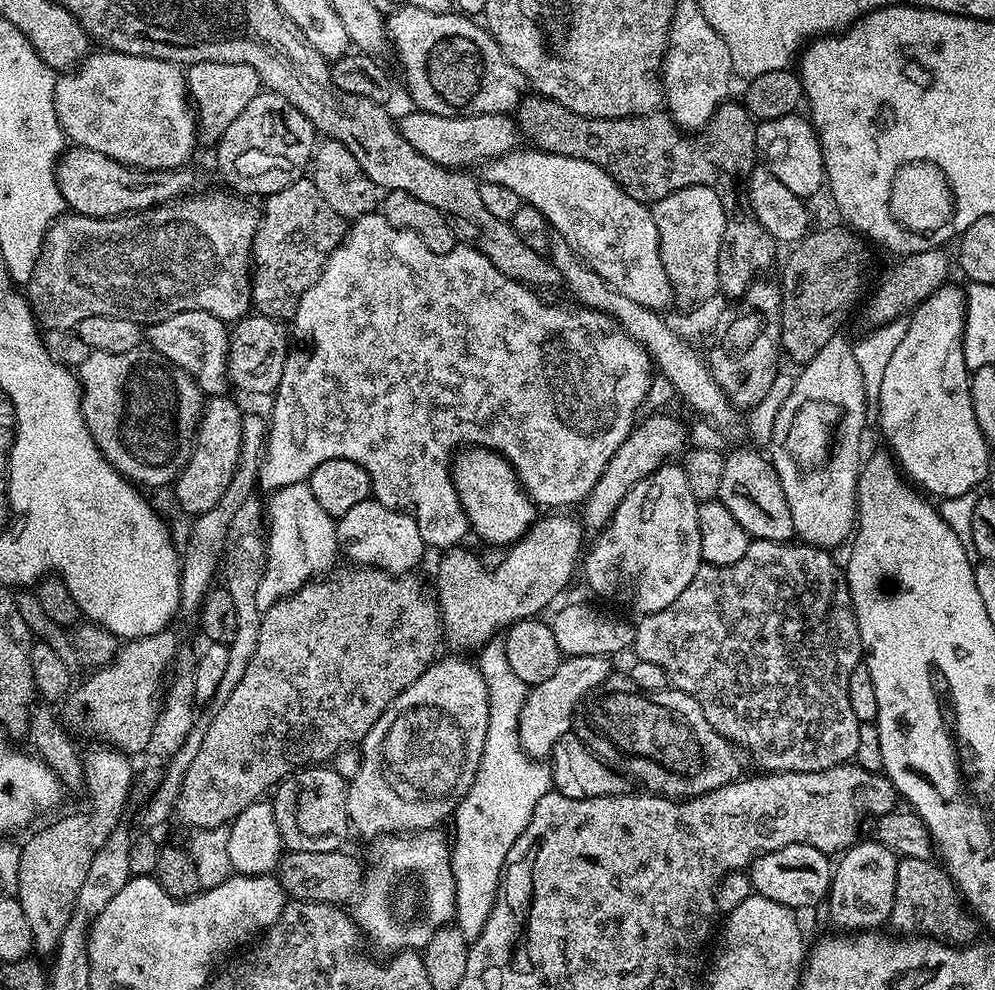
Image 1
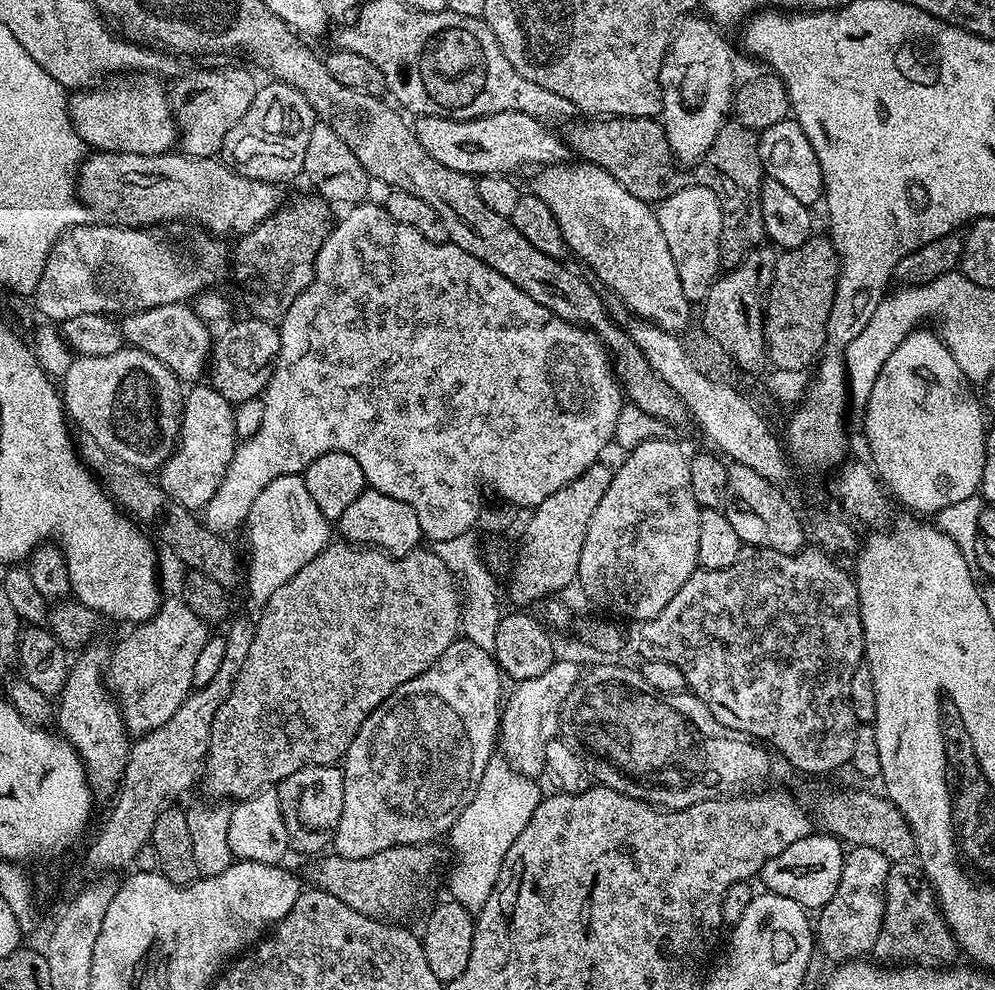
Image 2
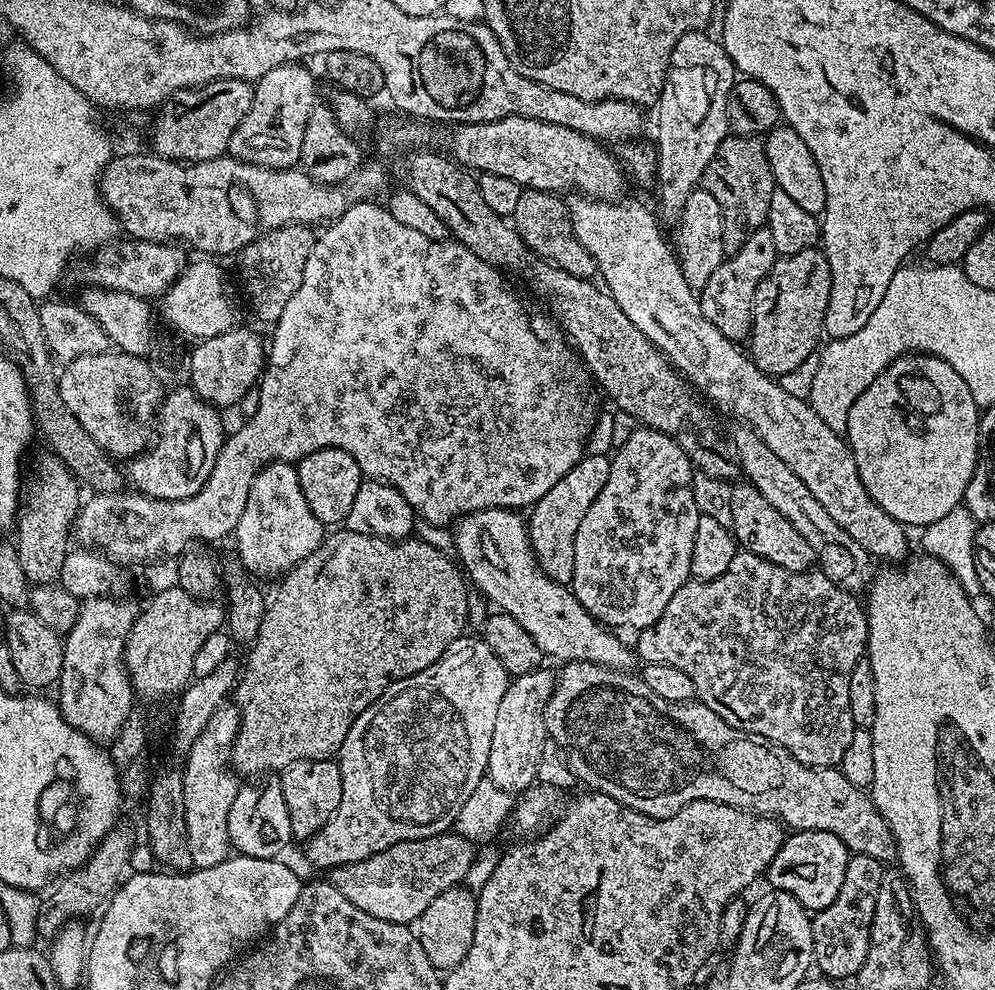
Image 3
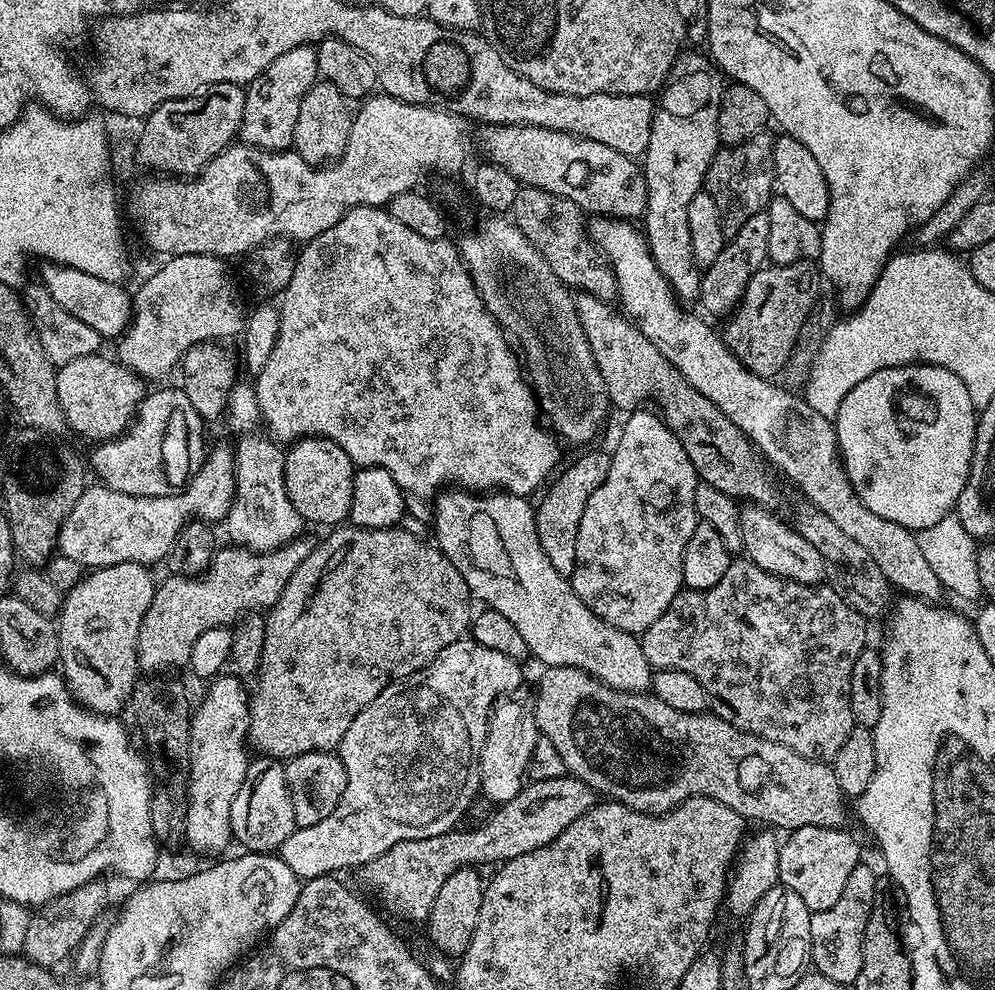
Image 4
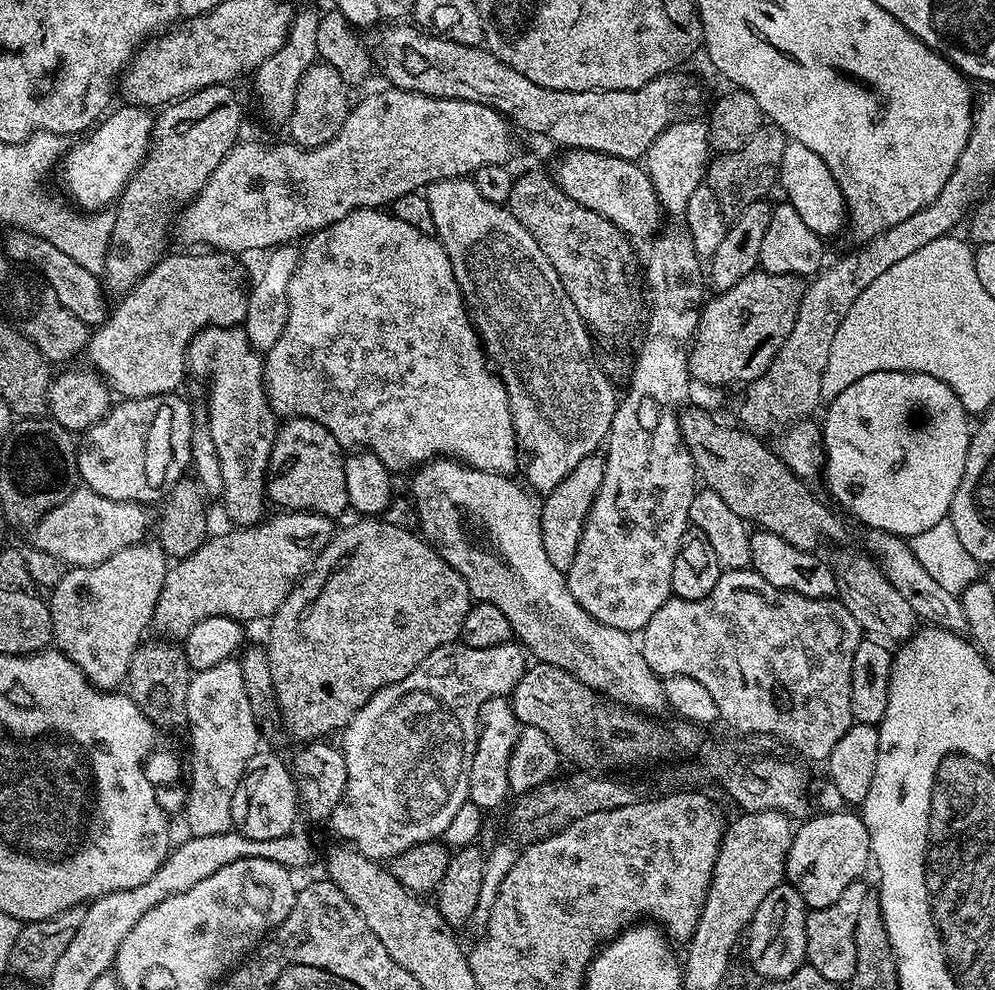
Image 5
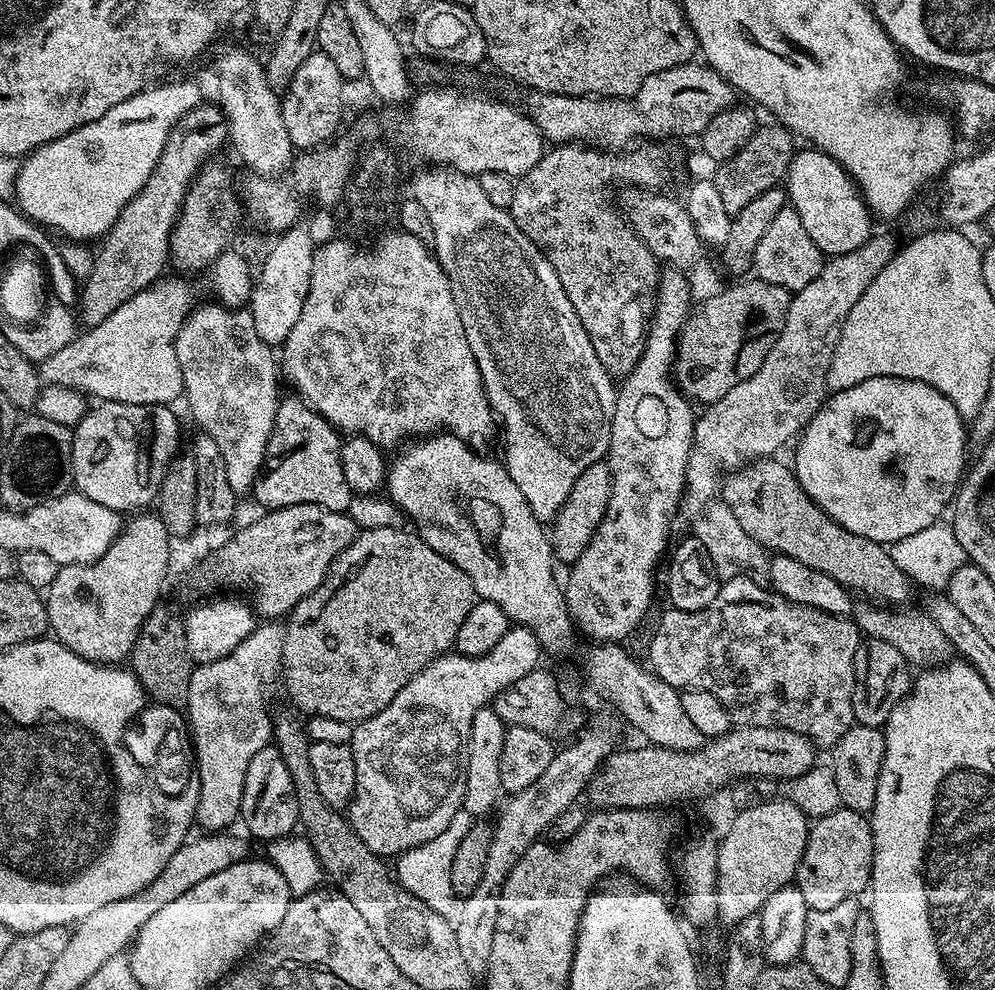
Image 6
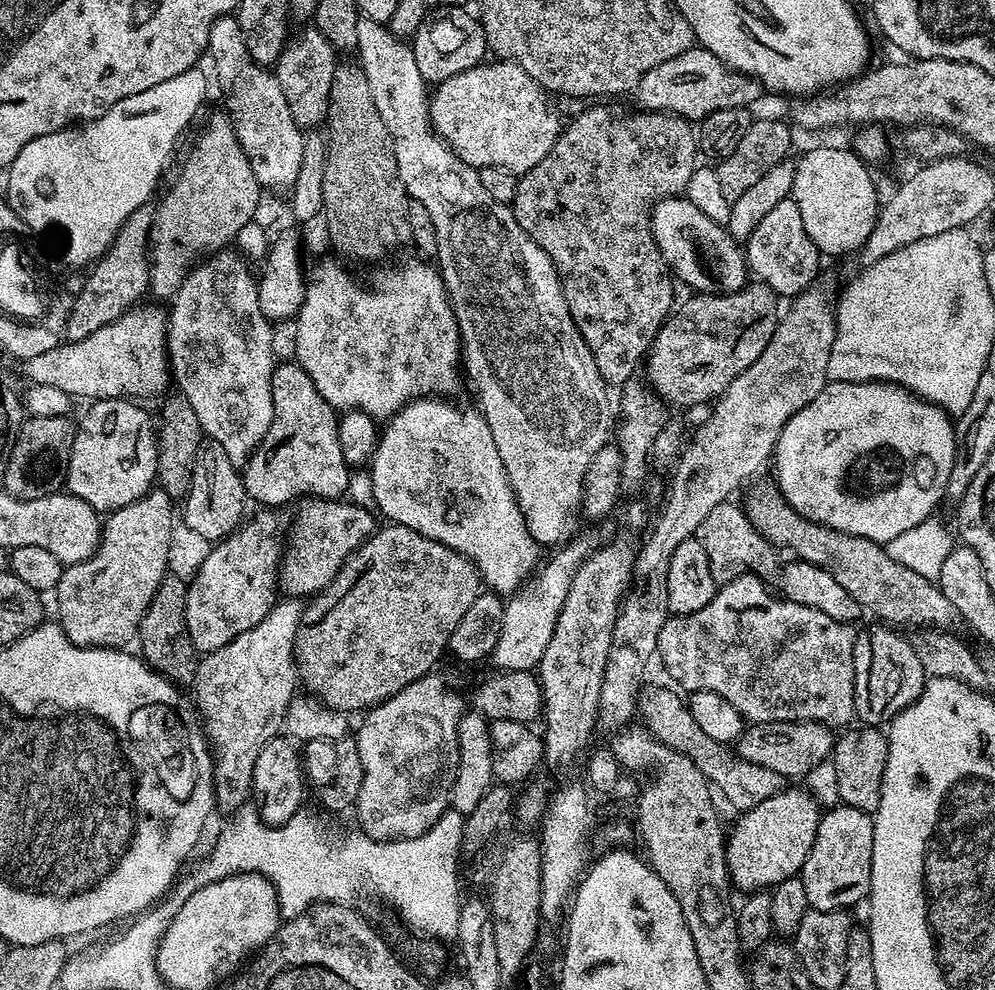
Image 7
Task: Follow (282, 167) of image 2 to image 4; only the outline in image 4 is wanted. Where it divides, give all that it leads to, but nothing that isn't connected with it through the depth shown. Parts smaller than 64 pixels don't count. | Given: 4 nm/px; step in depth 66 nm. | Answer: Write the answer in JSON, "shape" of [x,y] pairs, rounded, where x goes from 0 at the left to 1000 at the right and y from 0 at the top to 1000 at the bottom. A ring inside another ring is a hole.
{"shape":[[[313,43],[295,46],[280,59],[275,59],[259,79],[248,86],[245,94],[245,118],[239,134],[244,144],[254,149],[264,149],[266,154],[279,154],[294,148],[295,127],[299,127],[299,113],[304,99],[320,80],[320,59]]]}

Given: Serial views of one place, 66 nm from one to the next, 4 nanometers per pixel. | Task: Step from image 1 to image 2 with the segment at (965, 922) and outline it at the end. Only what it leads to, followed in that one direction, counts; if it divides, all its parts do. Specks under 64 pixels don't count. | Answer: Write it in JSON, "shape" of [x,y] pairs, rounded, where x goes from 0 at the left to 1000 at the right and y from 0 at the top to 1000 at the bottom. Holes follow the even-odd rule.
{"shape":[[[916,868],[893,872],[888,930],[875,965],[888,976],[949,976],[957,958],[959,962],[957,941],[941,912],[941,902],[927,888],[922,874]]]}

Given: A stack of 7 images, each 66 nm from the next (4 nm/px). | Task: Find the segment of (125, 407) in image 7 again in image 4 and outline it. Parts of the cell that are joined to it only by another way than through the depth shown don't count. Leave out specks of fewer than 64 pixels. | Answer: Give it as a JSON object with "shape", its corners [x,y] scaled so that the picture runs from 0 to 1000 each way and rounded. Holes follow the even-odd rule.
{"shape":[[[181,390],[176,392],[161,392],[158,396],[150,395],[141,411],[137,413],[137,419],[132,428],[129,430],[129,435],[124,440],[118,440],[114,443],[107,444],[95,449],[96,453],[92,457],[92,469],[90,465],[90,473],[96,476],[96,481],[104,492],[111,495],[119,495],[120,497],[126,497],[127,499],[135,499],[136,501],[169,501],[172,497],[182,496],[188,490],[191,484],[191,478],[194,476],[195,468],[193,469],[193,456],[197,453],[197,447],[201,444],[201,439],[205,436],[207,431],[207,425],[200,420],[198,414],[195,414],[195,410],[191,408],[190,402],[185,397],[185,394]]]}

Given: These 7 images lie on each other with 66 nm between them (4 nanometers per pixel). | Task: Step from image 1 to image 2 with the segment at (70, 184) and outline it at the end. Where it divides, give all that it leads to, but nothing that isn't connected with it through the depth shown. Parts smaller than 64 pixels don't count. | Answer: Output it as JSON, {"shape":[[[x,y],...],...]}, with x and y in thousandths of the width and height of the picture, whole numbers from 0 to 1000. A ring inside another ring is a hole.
{"shape":[[[96,152],[81,165],[76,179],[76,197],[89,215],[104,225],[117,226],[120,230],[147,230],[189,223],[218,240],[228,239],[228,234],[234,234],[234,239],[240,240],[255,232],[255,228],[282,209],[281,193],[278,187],[239,176],[220,160],[187,158],[177,152],[162,158]]]}

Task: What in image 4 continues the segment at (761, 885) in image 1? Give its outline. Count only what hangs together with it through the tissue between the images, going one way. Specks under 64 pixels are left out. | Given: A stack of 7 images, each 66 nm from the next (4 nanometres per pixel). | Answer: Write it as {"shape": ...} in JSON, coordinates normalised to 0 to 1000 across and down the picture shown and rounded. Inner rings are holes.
{"shape":[[[806,834],[795,841],[796,844],[784,854],[782,879],[783,892],[798,899],[806,907],[814,921],[834,919],[842,911],[846,898],[850,896],[850,887],[854,879],[866,871],[864,853],[844,836],[827,836],[826,834]]]}

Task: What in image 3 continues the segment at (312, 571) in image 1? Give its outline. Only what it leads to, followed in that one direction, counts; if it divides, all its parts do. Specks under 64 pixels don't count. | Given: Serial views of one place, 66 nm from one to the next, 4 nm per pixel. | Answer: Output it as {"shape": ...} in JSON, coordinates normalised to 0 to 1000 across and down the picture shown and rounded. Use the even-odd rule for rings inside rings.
{"shape":[[[289,467],[266,469],[253,485],[247,511],[235,538],[236,561],[254,583],[277,582],[289,577],[326,546],[328,531],[312,515],[302,494],[296,472]]]}

